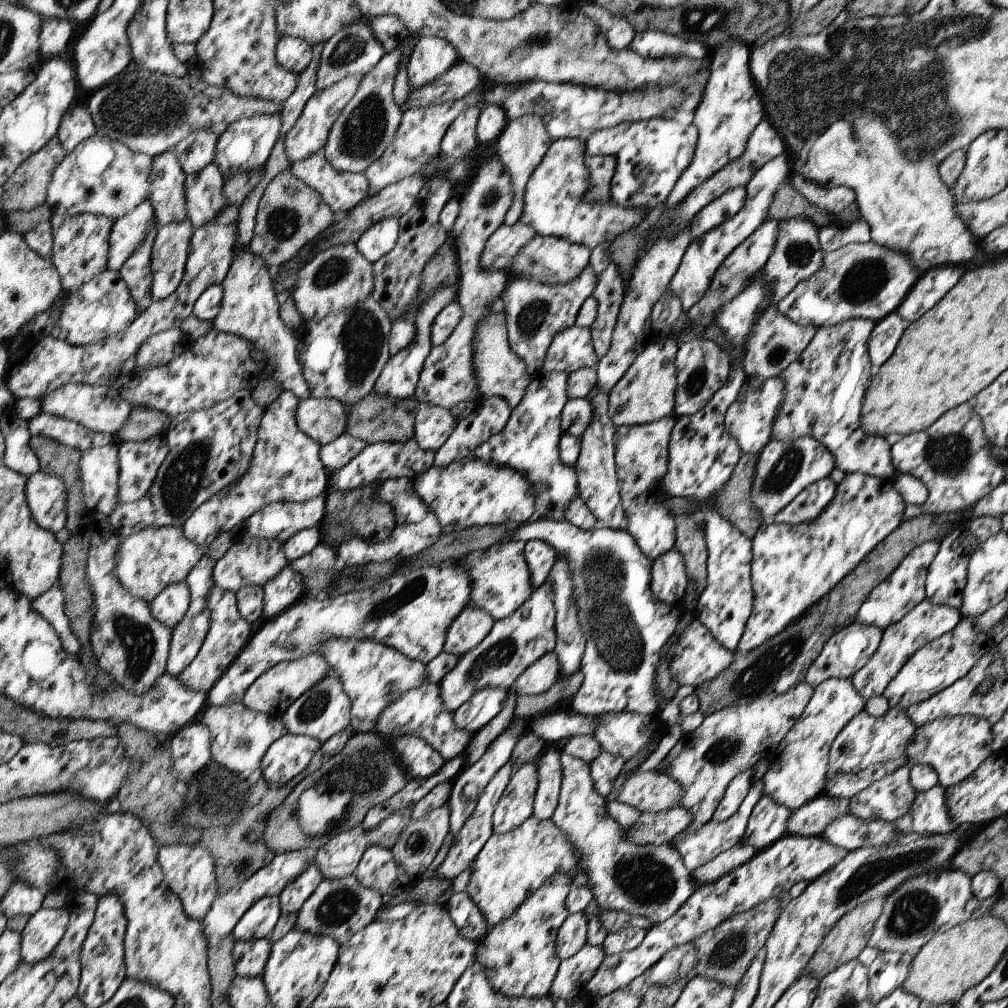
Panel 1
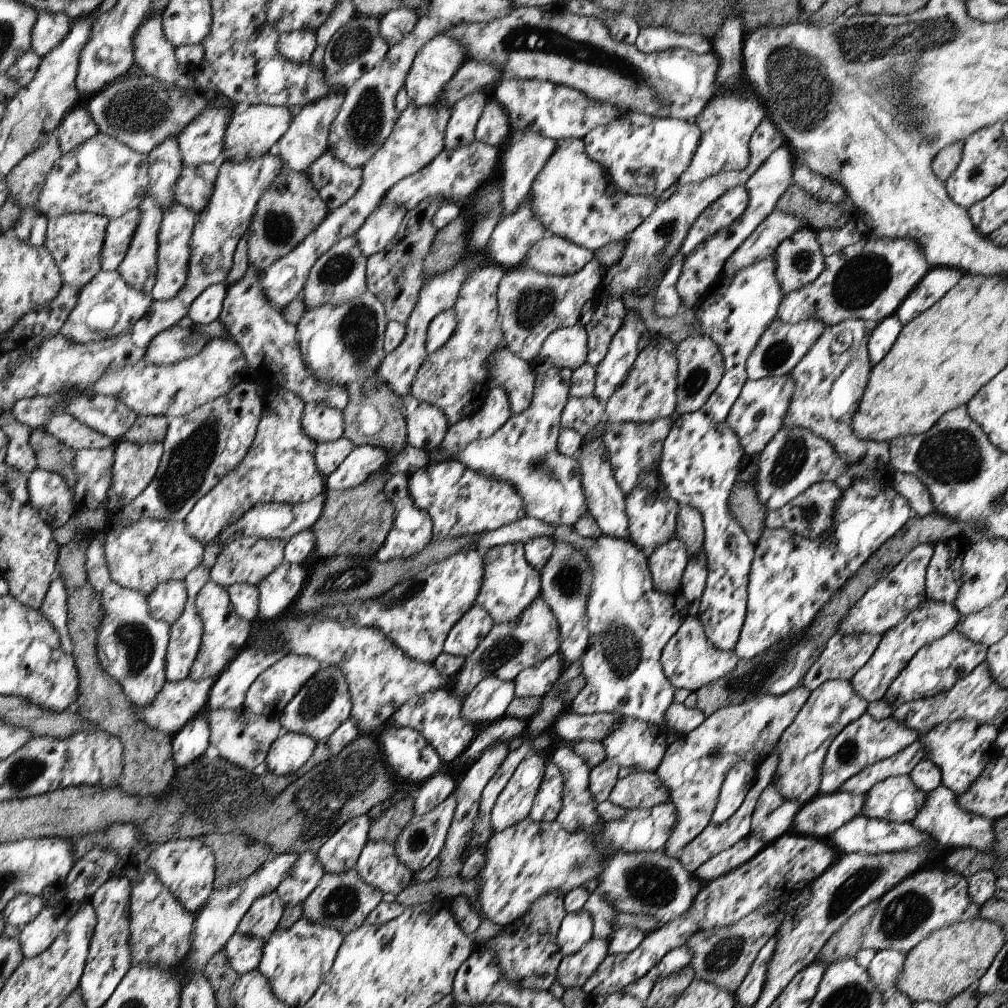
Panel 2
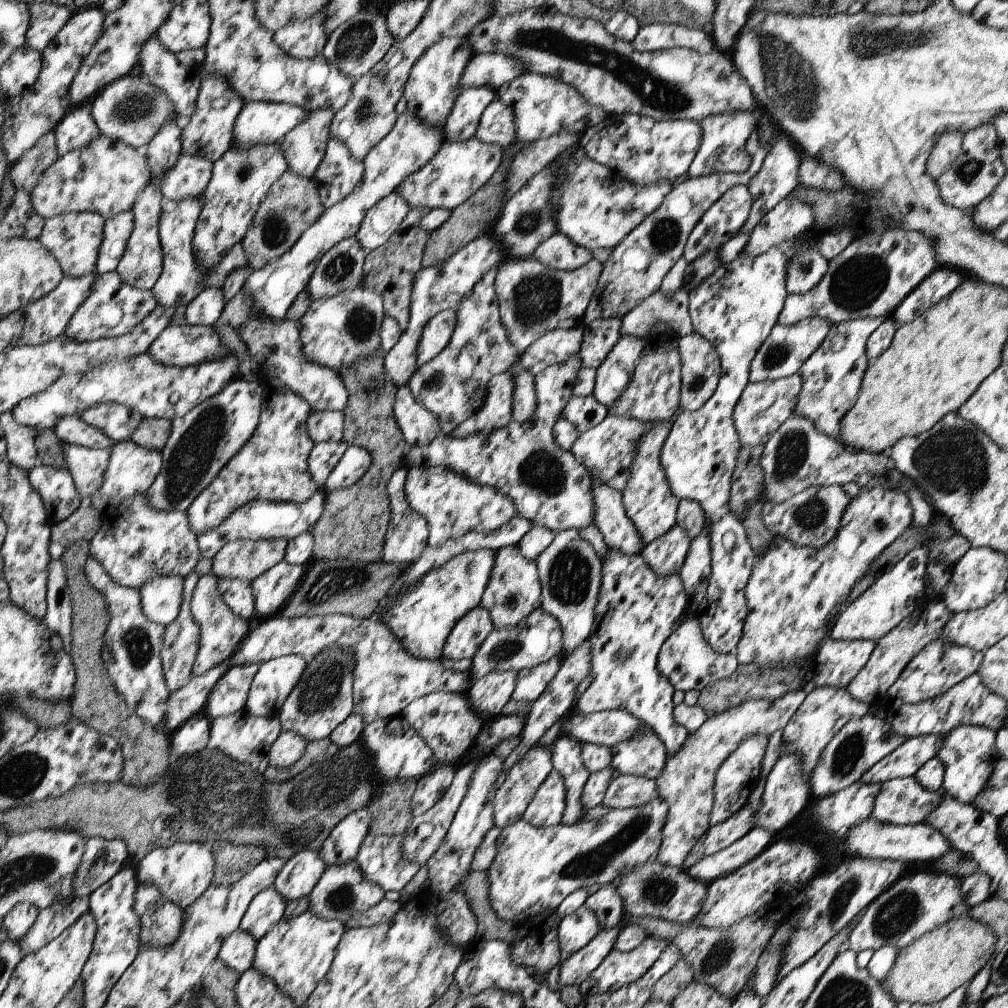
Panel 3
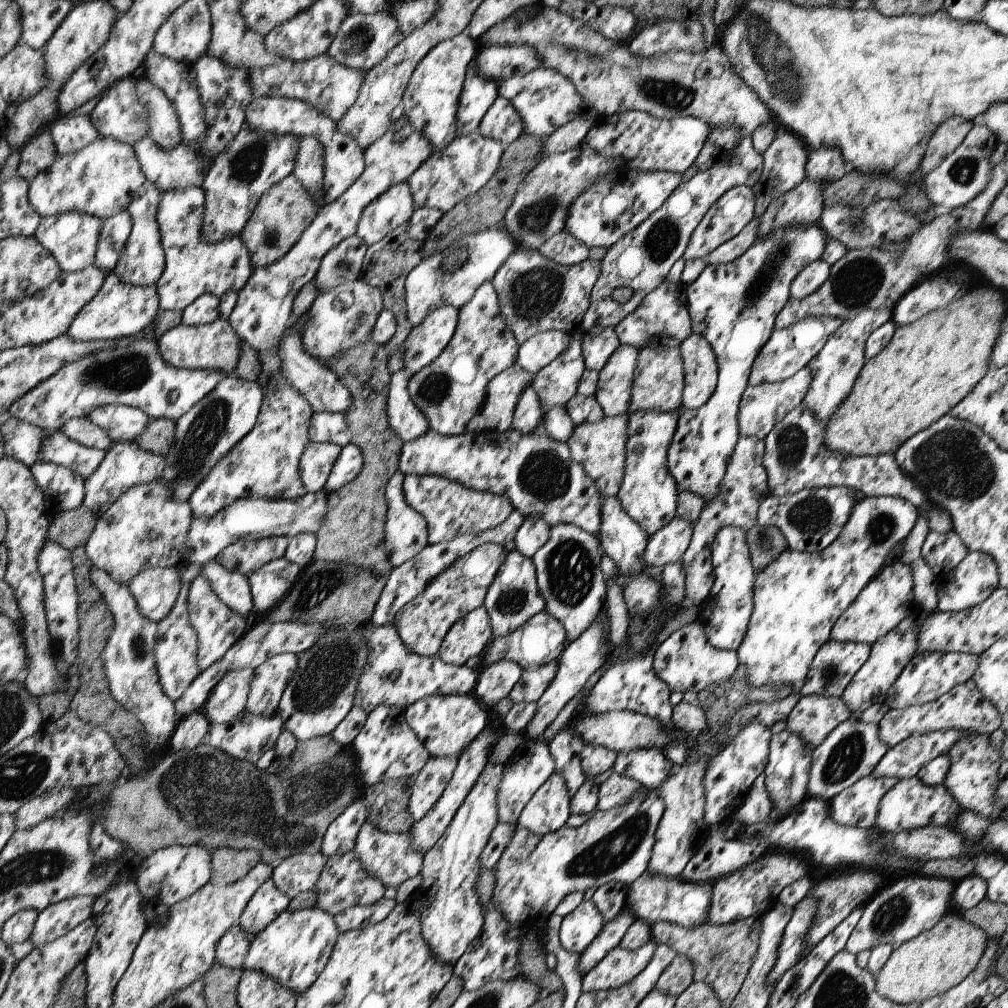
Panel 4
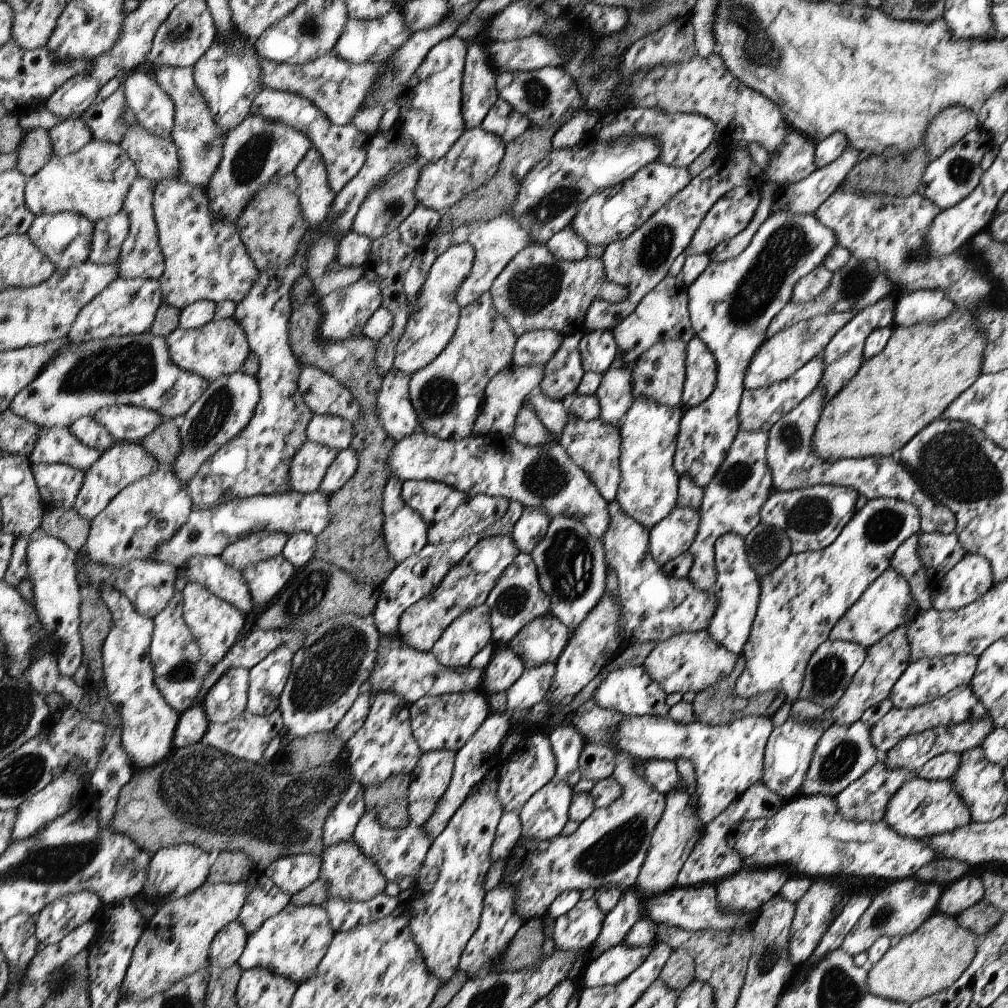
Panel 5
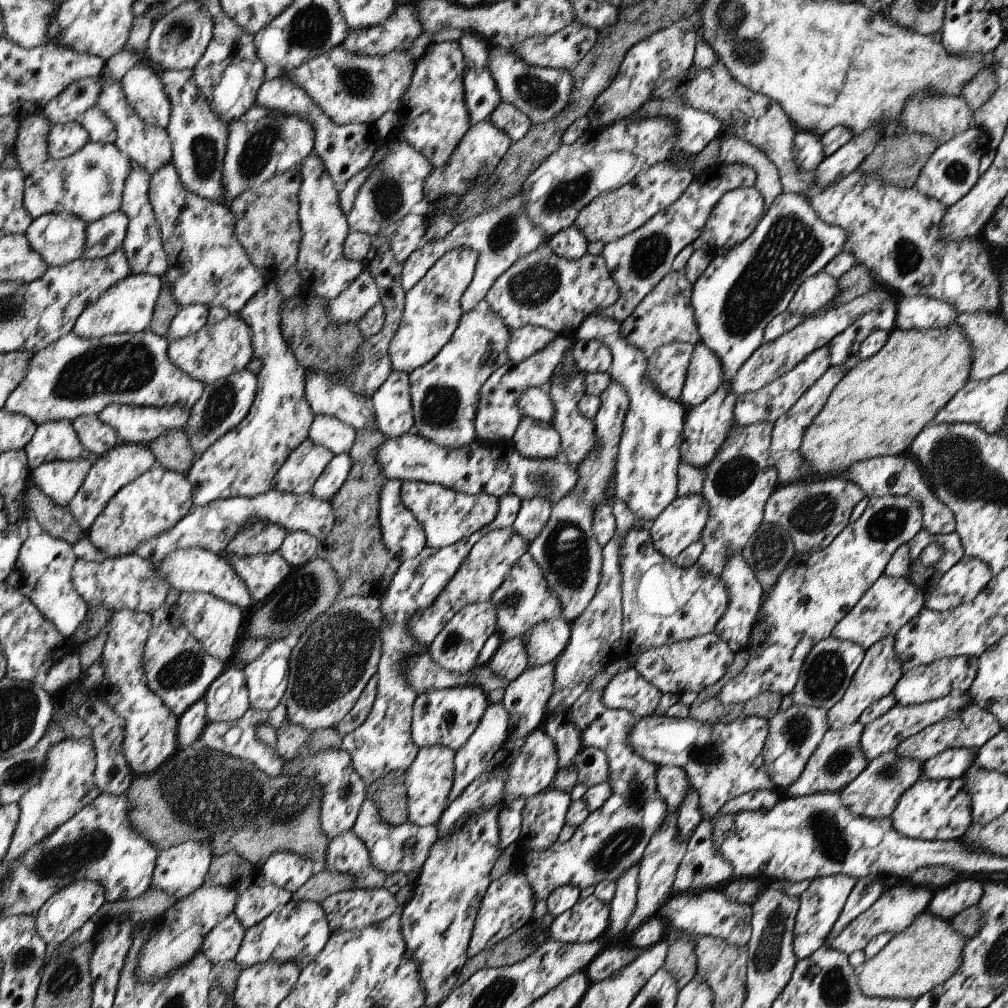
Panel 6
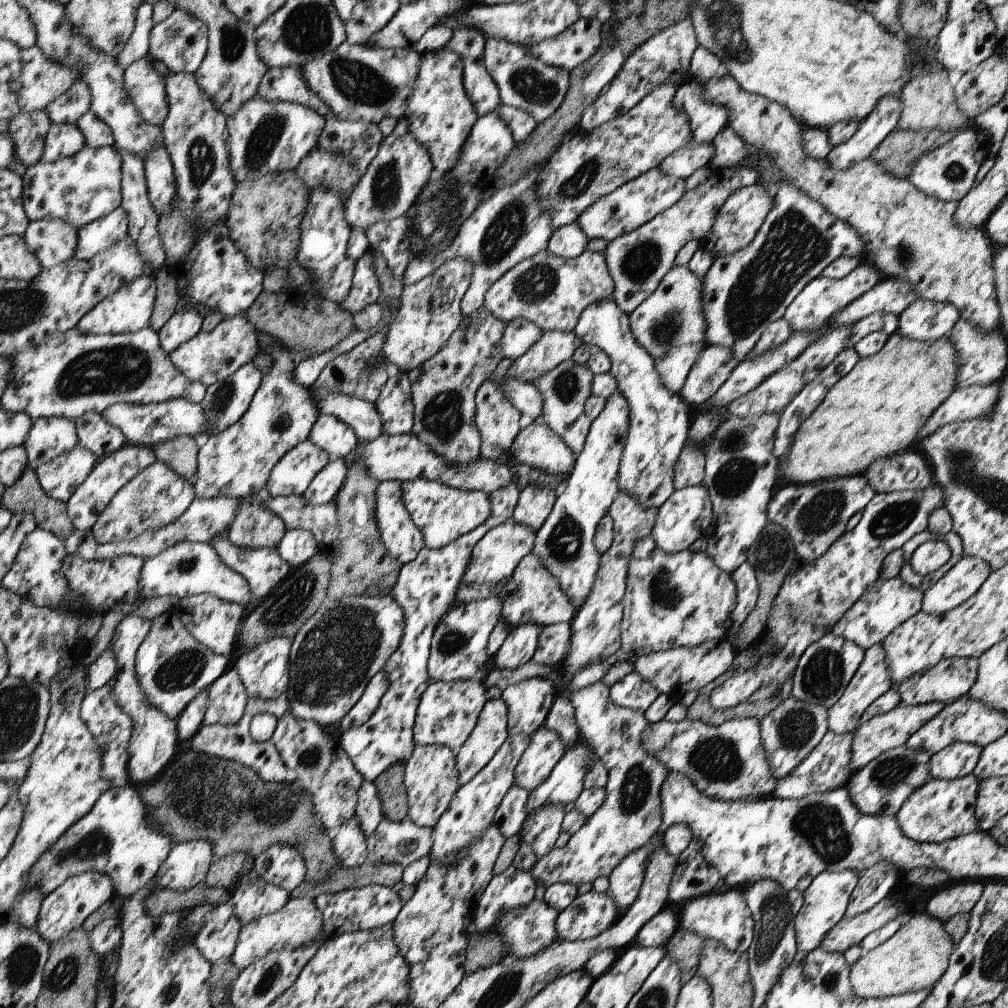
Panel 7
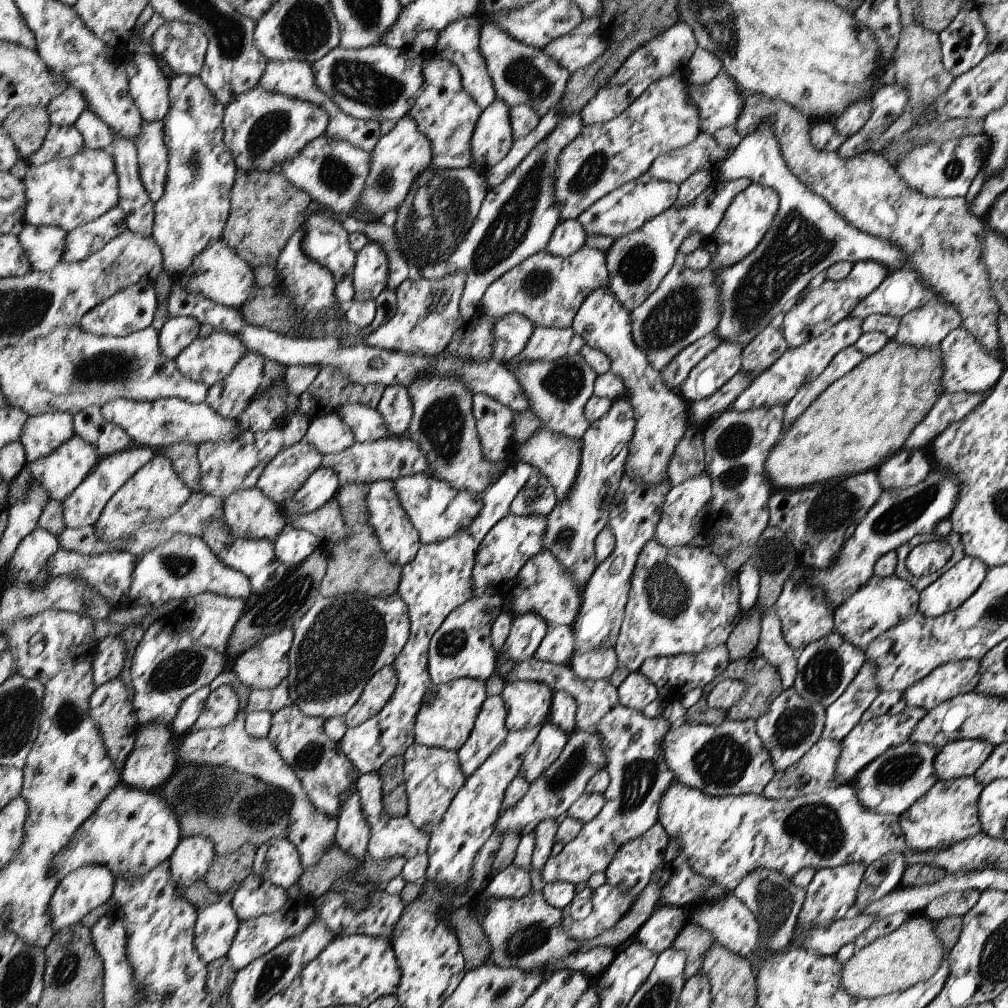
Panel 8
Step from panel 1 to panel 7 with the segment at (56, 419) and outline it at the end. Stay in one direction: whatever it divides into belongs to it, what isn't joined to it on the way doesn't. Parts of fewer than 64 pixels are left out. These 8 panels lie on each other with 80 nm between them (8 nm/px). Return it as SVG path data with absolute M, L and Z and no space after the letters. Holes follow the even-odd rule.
M88 411L75 420L79 445L92 451L98 459L106 457L127 444L123 431L113 427L101 413Z

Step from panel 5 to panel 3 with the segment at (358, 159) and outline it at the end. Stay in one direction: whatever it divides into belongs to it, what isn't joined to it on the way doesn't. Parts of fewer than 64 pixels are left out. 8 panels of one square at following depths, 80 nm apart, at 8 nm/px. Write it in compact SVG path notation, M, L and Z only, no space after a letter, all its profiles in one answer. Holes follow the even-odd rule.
M256 101L245 103L235 122L232 148L249 149L253 146L274 144L290 132L308 110L288 103ZM330 136L323 161L313 176L323 205L330 208L344 200L356 188L363 174L363 163L350 156L343 142Z

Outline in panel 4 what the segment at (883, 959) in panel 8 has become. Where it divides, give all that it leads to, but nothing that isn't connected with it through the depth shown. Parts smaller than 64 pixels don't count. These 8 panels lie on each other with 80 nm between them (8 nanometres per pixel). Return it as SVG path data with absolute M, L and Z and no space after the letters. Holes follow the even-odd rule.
M961 913L946 914L930 930L895 947L874 980L875 989L899 1005L940 996L958 986L975 969L989 940L984 930L968 922Z

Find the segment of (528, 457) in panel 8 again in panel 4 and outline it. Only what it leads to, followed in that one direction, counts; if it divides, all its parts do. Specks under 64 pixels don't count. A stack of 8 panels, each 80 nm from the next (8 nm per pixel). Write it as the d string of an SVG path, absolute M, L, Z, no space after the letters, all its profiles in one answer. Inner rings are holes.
M528 386L523 390L518 405L516 405L512 428L524 434L531 433L539 425L543 414L544 410L539 395L532 386Z

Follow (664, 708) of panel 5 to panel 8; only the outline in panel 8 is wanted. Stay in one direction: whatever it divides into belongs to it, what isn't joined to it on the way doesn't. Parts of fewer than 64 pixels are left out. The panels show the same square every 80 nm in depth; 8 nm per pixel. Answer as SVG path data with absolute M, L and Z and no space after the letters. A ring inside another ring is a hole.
M638 671L631 672L618 687L619 701L625 707L642 711L659 696L657 686Z

